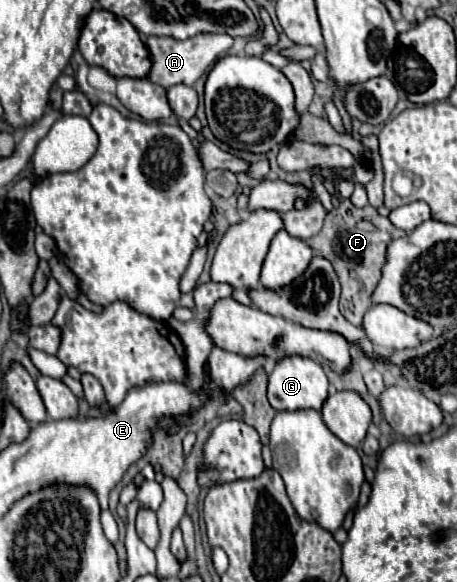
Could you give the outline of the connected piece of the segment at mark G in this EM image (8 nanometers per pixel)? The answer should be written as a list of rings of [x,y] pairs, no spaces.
[[[285,356],[275,364],[273,372],[269,374],[267,398],[275,410],[299,410],[299,408],[321,410],[321,406],[329,394],[327,388],[329,388],[327,376],[315,360],[303,358],[303,356]]]

